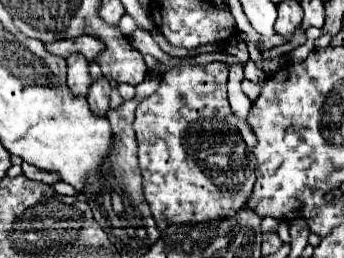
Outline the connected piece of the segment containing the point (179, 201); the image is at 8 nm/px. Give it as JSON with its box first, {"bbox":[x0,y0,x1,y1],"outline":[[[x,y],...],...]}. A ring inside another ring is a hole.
{"bbox":[134,63,256,225],"outline":[[[210,63],[204,67],[174,67],[162,75],[158,91],[140,103],[134,121],[138,161],[144,179],[144,195],[156,221],[164,219],[168,225],[182,225],[228,219],[234,217],[252,195],[252,187],[256,183],[256,161],[252,155],[256,137],[252,135],[250,125],[232,113],[226,95],[226,83],[226,63]]]}

